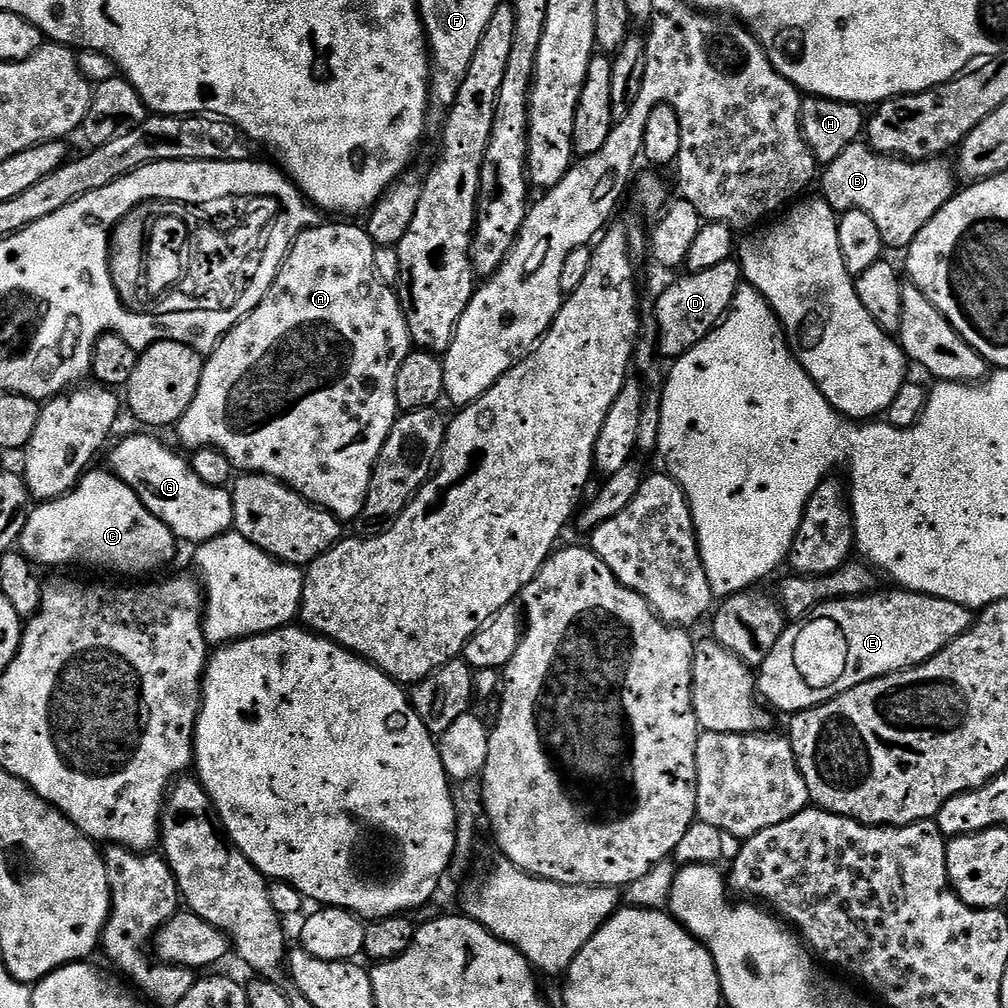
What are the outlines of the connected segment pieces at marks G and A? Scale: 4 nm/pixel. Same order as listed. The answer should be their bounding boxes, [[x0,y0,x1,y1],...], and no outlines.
[[107,436,234,546],[178,222,414,522]]

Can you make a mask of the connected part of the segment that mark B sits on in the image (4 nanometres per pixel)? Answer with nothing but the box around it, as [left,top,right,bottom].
[818,142,958,250]

